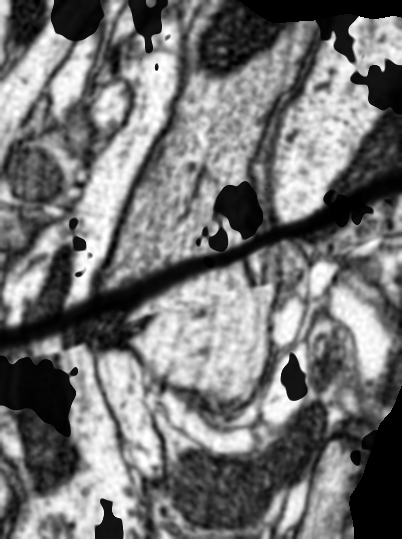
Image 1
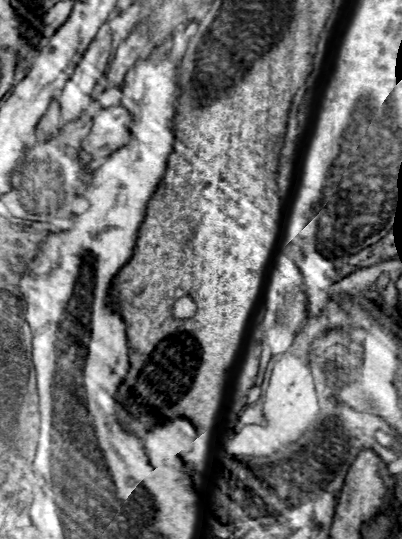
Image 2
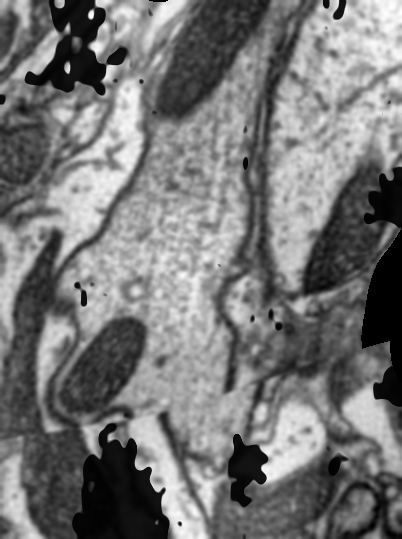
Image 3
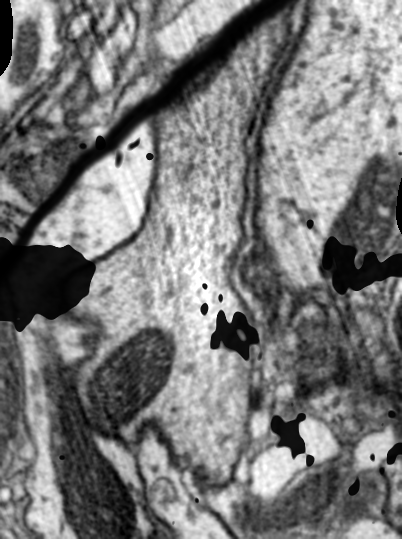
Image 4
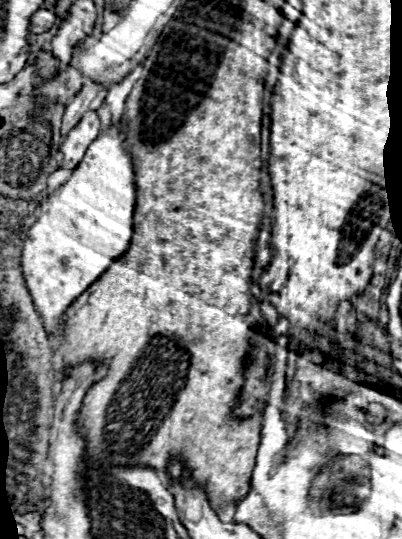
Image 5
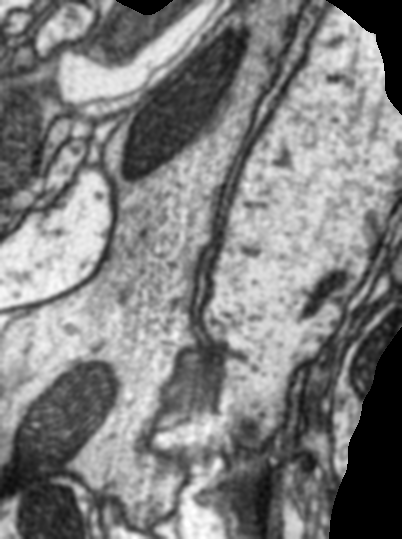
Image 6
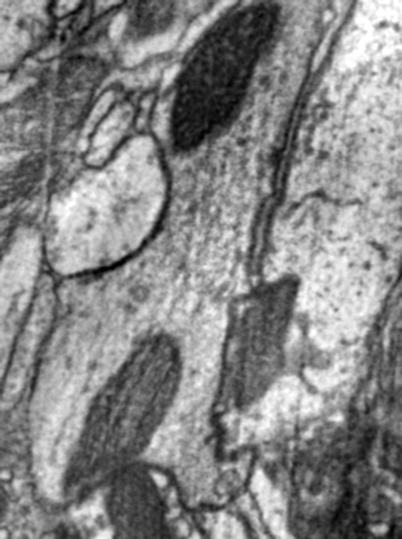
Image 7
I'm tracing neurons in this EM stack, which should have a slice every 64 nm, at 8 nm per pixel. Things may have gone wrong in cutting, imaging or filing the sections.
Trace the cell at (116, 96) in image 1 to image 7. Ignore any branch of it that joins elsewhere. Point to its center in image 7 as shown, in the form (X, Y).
(110, 134)

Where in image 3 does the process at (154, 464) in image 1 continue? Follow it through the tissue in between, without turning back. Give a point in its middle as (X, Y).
(160, 480)

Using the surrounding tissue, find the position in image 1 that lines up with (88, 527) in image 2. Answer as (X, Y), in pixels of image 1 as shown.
(47, 458)

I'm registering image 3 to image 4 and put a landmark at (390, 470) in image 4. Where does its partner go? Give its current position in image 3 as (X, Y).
(386, 488)

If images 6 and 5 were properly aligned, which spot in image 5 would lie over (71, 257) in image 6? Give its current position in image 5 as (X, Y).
(99, 236)

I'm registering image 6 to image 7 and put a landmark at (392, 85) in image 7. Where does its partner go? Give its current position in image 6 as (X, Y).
(348, 145)

